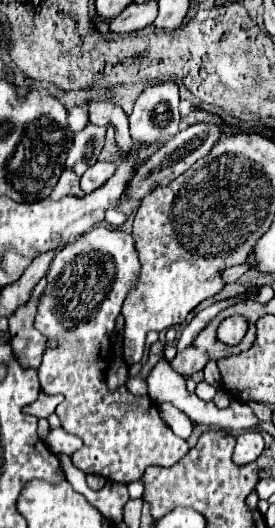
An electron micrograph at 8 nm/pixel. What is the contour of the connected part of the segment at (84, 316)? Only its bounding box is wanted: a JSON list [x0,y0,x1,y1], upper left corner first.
[35,227,189,483]

